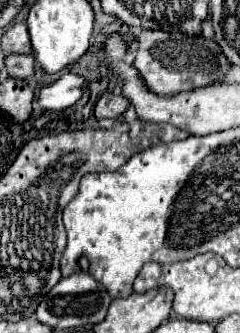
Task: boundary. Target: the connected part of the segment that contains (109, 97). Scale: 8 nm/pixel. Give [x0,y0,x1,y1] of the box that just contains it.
[95,92,129,118]

